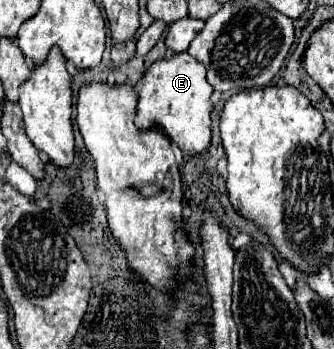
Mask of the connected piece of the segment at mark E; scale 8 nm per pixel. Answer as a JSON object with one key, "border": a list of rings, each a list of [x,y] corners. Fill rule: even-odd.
{"border":[[[189,53],[169,55],[149,67],[141,79],[141,95],[137,103],[135,125],[139,129],[161,129],[181,151],[185,159],[205,155],[211,143],[211,85],[205,79],[203,65]]]}

